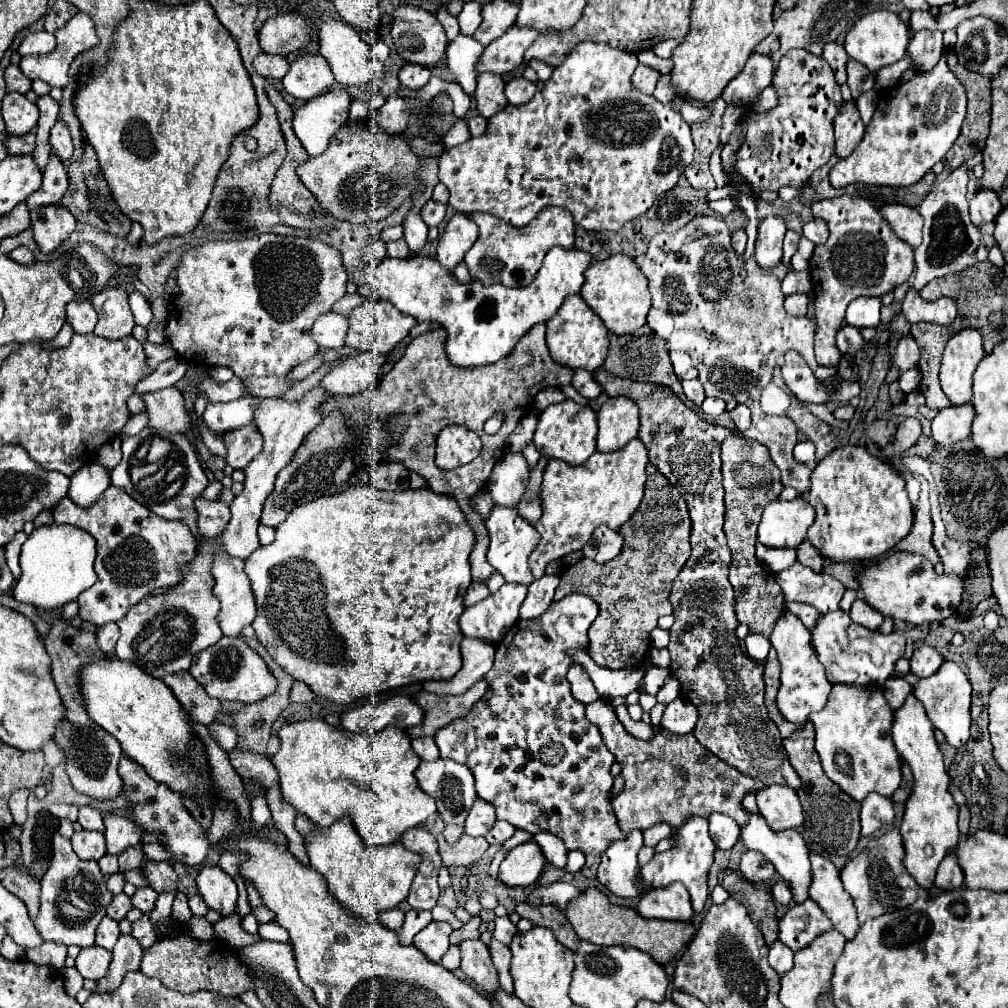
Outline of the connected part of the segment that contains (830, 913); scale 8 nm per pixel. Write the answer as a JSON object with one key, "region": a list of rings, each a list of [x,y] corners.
{"region":[[[810,854],[810,862],[812,862],[810,898],[832,920],[834,928],[842,932],[848,940],[852,940],[860,924],[854,910],[854,900],[850,898],[850,894],[846,894],[842,886],[840,868],[836,868],[830,860],[826,860],[820,854]]]}

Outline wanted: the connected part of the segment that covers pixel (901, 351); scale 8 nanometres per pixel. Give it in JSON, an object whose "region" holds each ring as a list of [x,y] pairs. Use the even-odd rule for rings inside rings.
{"region":[[[914,338],[898,340],[898,344],[894,348],[892,364],[898,366],[900,372],[906,372],[906,370],[914,368],[918,364],[918,358],[920,358],[920,350],[918,350],[918,344],[914,342]]]}

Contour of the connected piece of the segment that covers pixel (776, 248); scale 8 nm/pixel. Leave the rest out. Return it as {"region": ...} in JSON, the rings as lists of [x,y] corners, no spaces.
{"region":[[[766,216],[758,226],[756,260],[764,270],[772,270],[782,260],[782,240],[786,224],[780,216]]]}

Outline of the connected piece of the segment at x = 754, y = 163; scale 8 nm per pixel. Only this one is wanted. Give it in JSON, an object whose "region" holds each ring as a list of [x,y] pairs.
{"region":[[[790,50],[780,60],[772,86],[780,96],[780,104],[768,112],[748,116],[750,134],[746,134],[742,150],[738,150],[742,158],[736,160],[736,168],[742,170],[742,180],[754,190],[778,192],[782,186],[802,188],[834,154],[832,120],[842,108],[840,86],[830,66],[808,50]]]}

